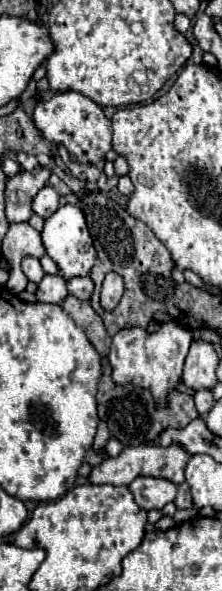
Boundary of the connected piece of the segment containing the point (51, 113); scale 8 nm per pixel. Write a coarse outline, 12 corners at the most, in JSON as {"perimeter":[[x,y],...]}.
{"perimeter":[[78,91],[32,113],[36,129],[80,163],[112,149],[104,109]]}

